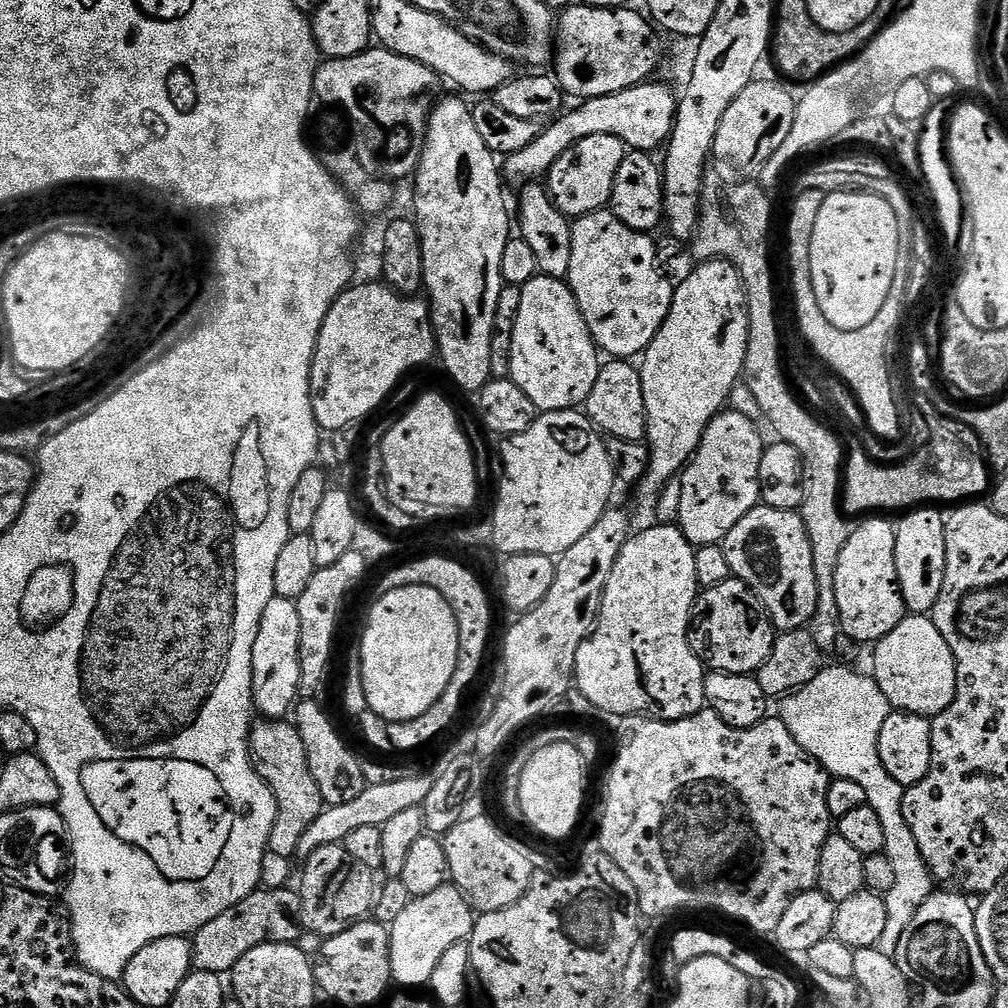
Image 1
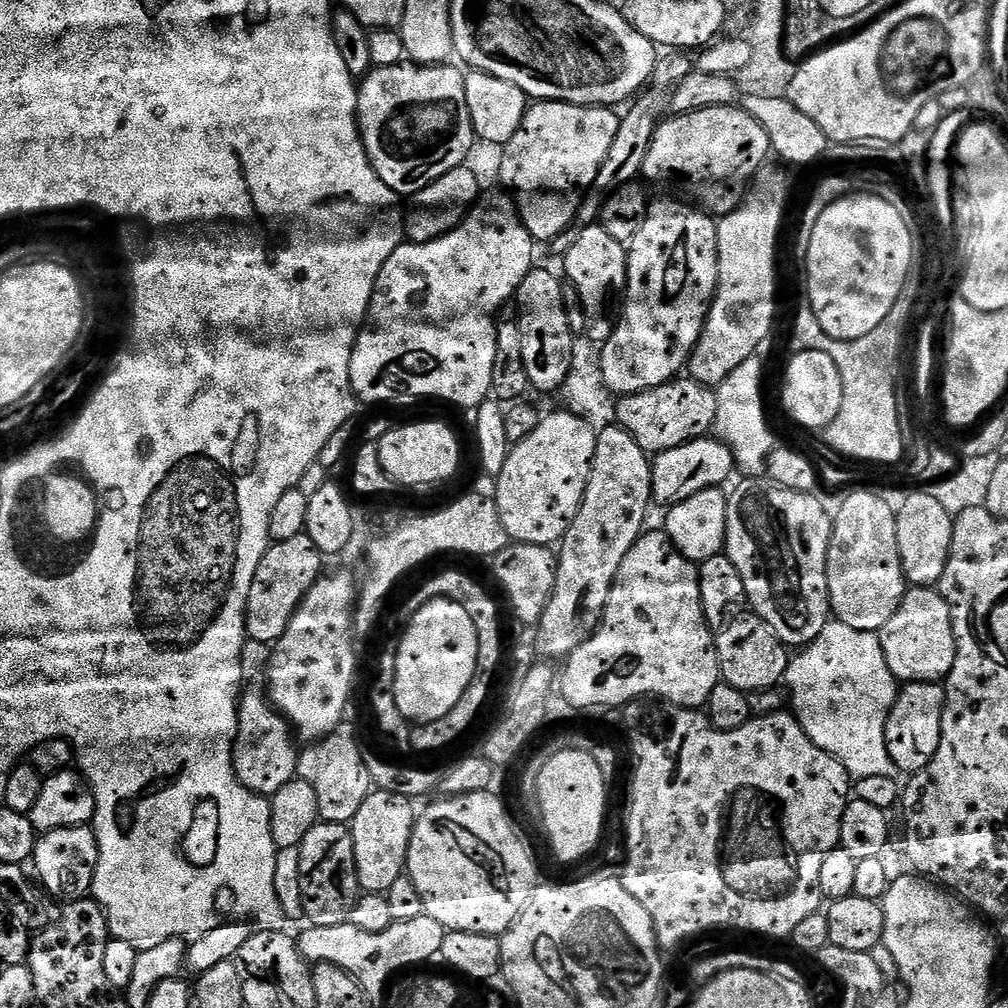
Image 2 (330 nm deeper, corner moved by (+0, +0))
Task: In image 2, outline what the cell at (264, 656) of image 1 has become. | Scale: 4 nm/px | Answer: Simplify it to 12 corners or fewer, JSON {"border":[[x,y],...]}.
{"border":[[261,689],[238,701],[232,765],[271,798],[297,779],[297,741]]}

